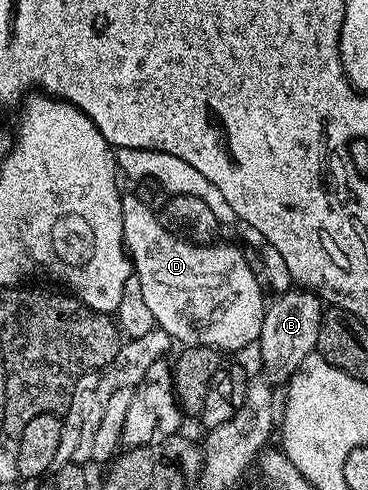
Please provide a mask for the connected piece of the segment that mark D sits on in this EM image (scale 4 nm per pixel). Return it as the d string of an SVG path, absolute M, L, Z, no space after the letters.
M136 195L130 196L130 201L122 200L119 208L123 211L123 239L131 258L131 269L137 272L134 274L143 291L143 303L147 303L156 328L174 342L181 341L182 346L202 345L225 355L248 345L256 346L263 327L267 297L261 294L262 282L254 266L253 269L249 266L248 259L233 245L194 243L174 230L166 229L158 214Z

